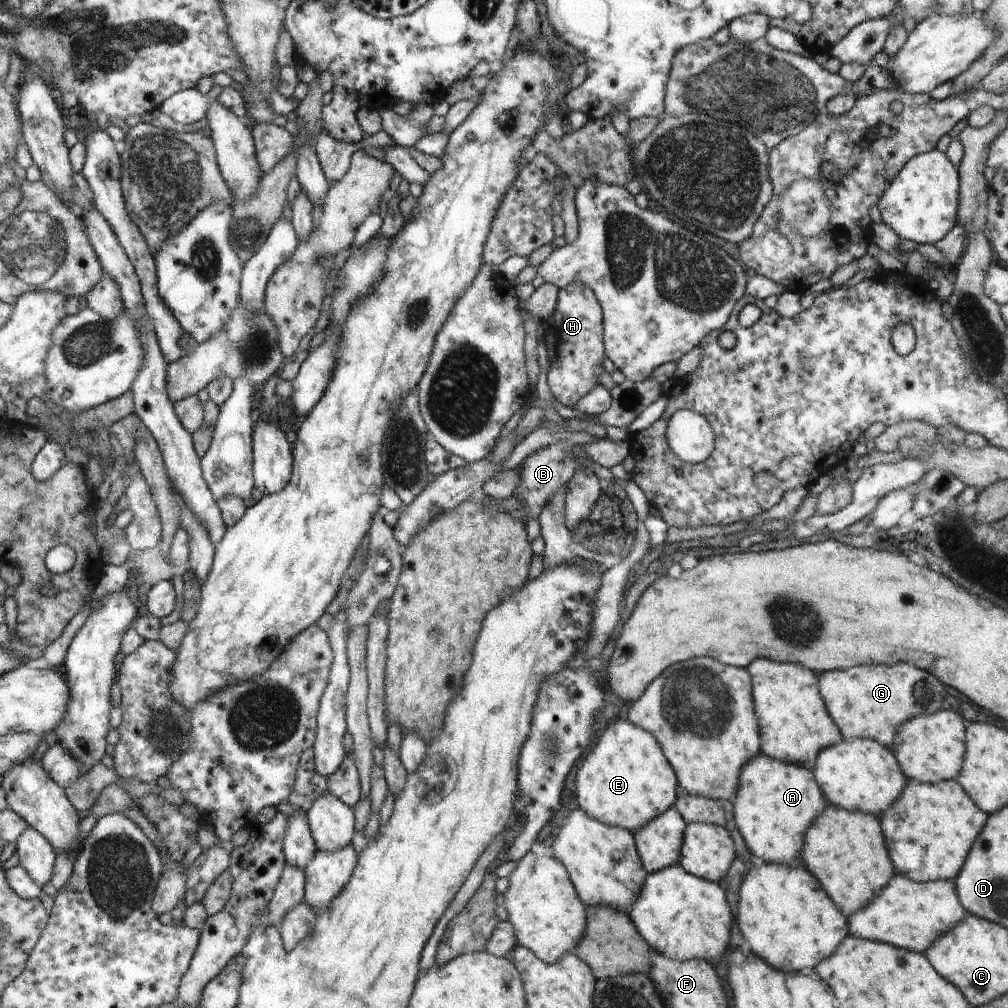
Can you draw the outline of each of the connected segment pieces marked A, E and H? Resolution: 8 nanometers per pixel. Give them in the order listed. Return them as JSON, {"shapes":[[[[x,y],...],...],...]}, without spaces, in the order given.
{"shapes":[[[[759,753],[740,768],[733,814],[738,832],[754,856],[764,862],[804,867],[800,860],[804,834],[827,804],[825,795],[807,767]]],[[[620,718],[607,725],[592,752],[578,766],[576,798],[580,809],[591,818],[632,833],[673,807],[679,785],[660,744],[650,732]]],[[[575,282],[558,292],[557,304],[552,316],[546,319],[550,324],[548,334],[545,335],[546,352],[548,352],[548,386],[557,402],[574,409],[576,402],[584,398],[588,392],[592,392],[600,383],[600,374],[605,372],[602,360],[606,357],[603,343],[603,308],[600,308],[599,300],[596,300],[595,292],[582,282]]]]}

